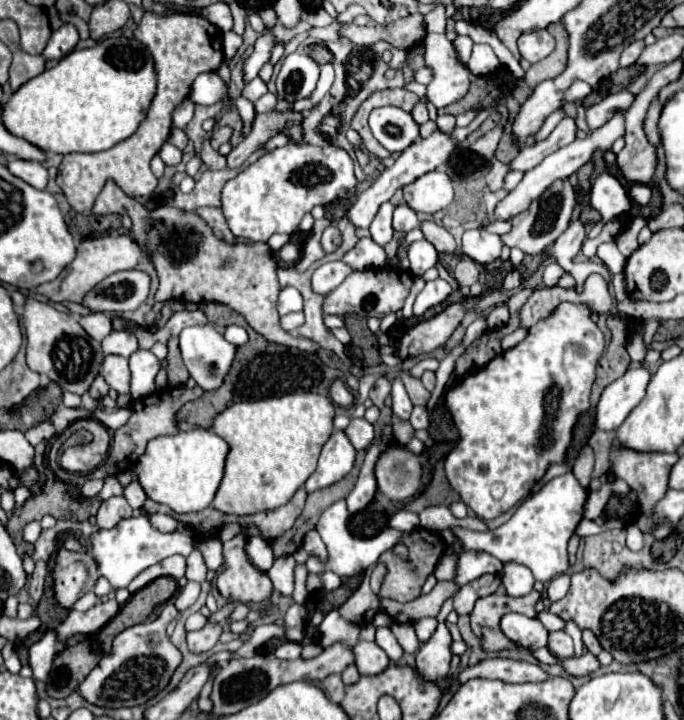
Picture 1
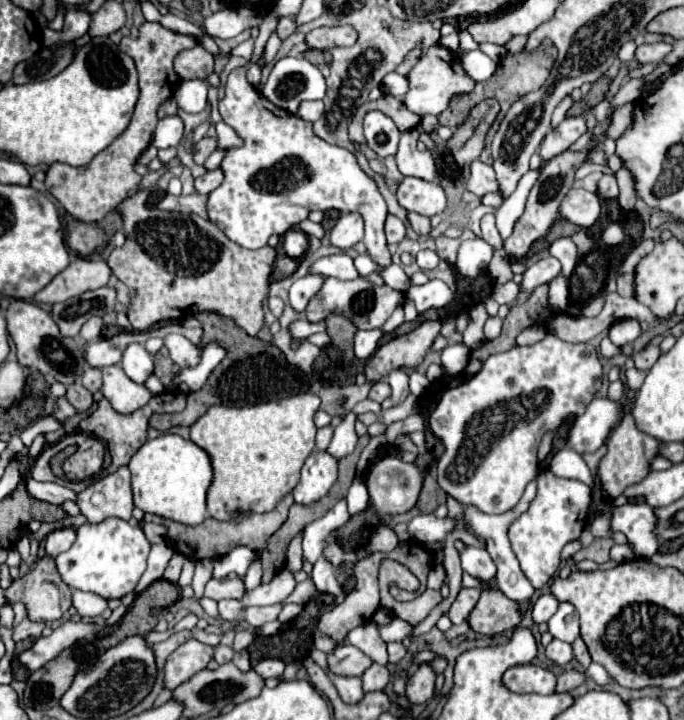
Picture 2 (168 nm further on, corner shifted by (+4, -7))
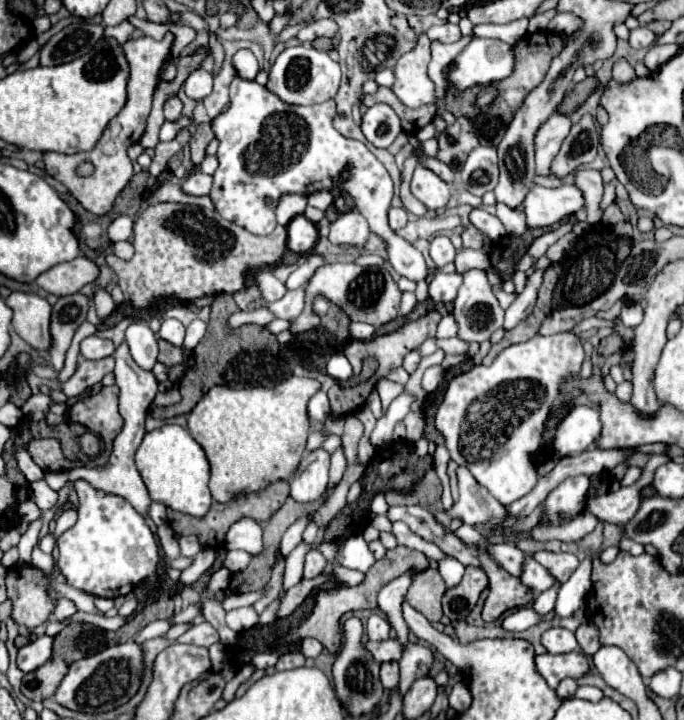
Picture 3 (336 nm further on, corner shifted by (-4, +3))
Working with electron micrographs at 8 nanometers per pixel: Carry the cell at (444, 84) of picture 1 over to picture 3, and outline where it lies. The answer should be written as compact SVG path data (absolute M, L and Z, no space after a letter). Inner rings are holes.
M421 36L417 46L403 54L395 66L395 84L393 92L397 98L409 106L419 108L423 104L435 104L435 82L427 74L427 66L431 62L431 40L427 36Z

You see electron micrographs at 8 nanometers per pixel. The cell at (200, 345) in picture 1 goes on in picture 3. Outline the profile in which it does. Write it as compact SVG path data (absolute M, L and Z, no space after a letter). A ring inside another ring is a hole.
M167 318L163 320L161 324L161 330L159 330L159 336L167 342L171 342L173 346L183 346L183 338L185 338L185 326L175 320L175 318Z

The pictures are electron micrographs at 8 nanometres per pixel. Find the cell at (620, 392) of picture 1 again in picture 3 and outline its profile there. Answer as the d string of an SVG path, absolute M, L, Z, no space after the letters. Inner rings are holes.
M581 404L575 406L559 424L553 448L555 456L573 456L585 452L589 446L597 442L601 436L601 420L599 410L593 404Z

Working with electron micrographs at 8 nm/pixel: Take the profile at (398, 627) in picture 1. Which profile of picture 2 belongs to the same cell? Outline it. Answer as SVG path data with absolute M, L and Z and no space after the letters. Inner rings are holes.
M389 642L387 652L389 652L389 662L391 664L399 664L407 654L407 650L405 650L405 646L401 642Z

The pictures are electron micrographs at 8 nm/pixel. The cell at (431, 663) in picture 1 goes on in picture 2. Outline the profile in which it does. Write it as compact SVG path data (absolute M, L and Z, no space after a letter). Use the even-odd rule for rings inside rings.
M429 664L419 666L419 670L409 678L405 696L411 704L425 704L435 694L435 672Z

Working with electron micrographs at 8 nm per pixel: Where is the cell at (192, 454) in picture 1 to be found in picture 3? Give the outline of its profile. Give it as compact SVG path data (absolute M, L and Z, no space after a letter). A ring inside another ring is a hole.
M165 424L153 432L147 432L135 454L135 464L153 502L161 502L171 510L197 518L209 512L209 506L213 504L211 492L207 488L209 460L205 450L193 440L187 428Z

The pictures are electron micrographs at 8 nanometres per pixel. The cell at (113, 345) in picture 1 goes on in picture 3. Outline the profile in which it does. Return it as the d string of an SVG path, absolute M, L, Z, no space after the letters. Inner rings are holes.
M89 336L81 342L81 356L87 360L101 360L111 356L117 350L117 346L107 340L107 338L99 338L99 336Z

